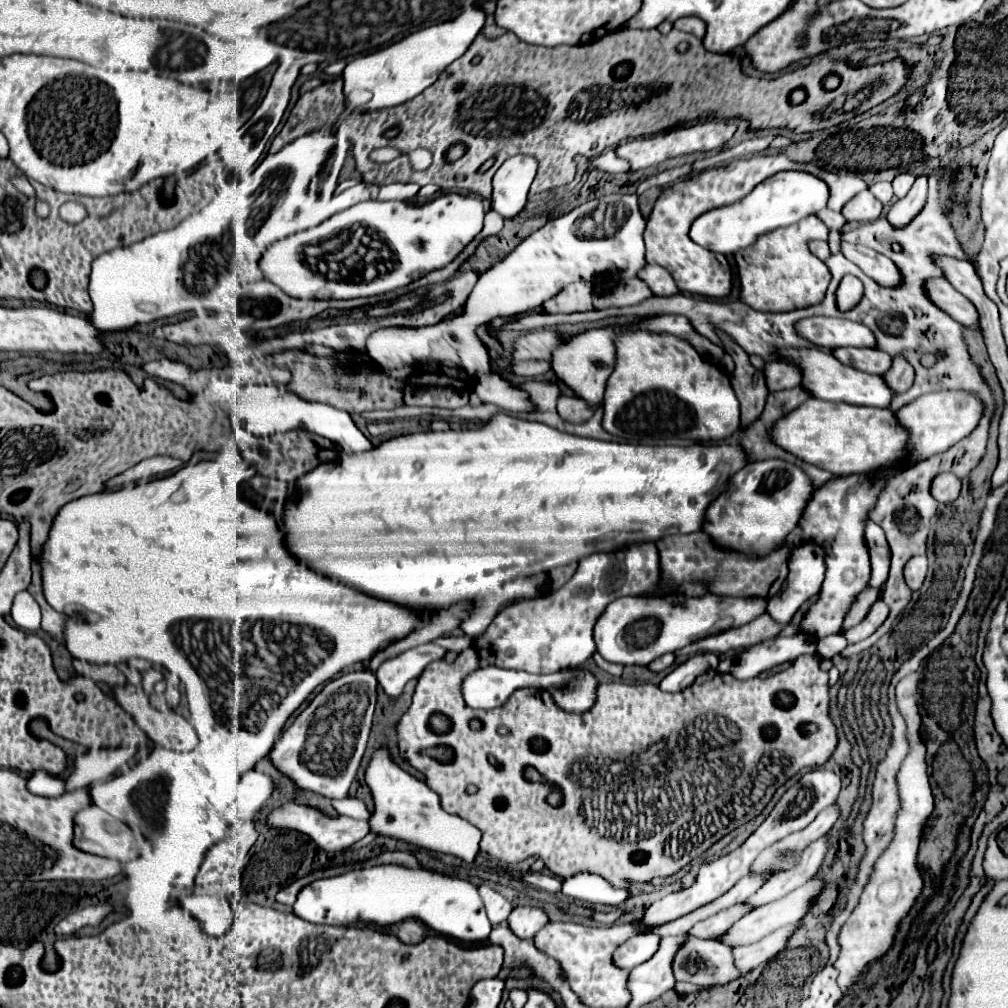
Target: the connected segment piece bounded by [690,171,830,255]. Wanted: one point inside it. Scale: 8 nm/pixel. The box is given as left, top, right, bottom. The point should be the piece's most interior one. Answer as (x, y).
(787, 197)

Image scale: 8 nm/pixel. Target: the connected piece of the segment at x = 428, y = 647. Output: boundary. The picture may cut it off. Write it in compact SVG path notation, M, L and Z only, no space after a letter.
M433 643L421 645L384 661L376 671L376 678L379 685L386 692L386 695L396 701L407 682L410 679L418 678L424 671L424 667L431 662L441 659L446 651Z

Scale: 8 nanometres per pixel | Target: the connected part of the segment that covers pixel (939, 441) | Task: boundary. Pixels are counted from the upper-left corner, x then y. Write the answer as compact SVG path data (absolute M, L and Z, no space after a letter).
M936 391L908 403L896 415L898 415L898 421L910 433L908 447L914 453L912 459L916 459L918 463L936 453L946 451L960 439L968 437L976 429L980 417L984 415L984 401L980 399L978 393L972 393L972 391Z

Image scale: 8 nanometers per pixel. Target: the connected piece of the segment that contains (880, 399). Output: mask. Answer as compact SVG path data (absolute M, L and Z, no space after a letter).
M784 349L782 353L786 359L800 363L802 369L802 385L808 389L814 397L826 399L826 401L842 401L850 405L874 405L874 407L888 407L894 399L896 391L886 383L882 375L872 375L864 371L856 371L844 363L840 363L834 355L826 355L818 349Z

